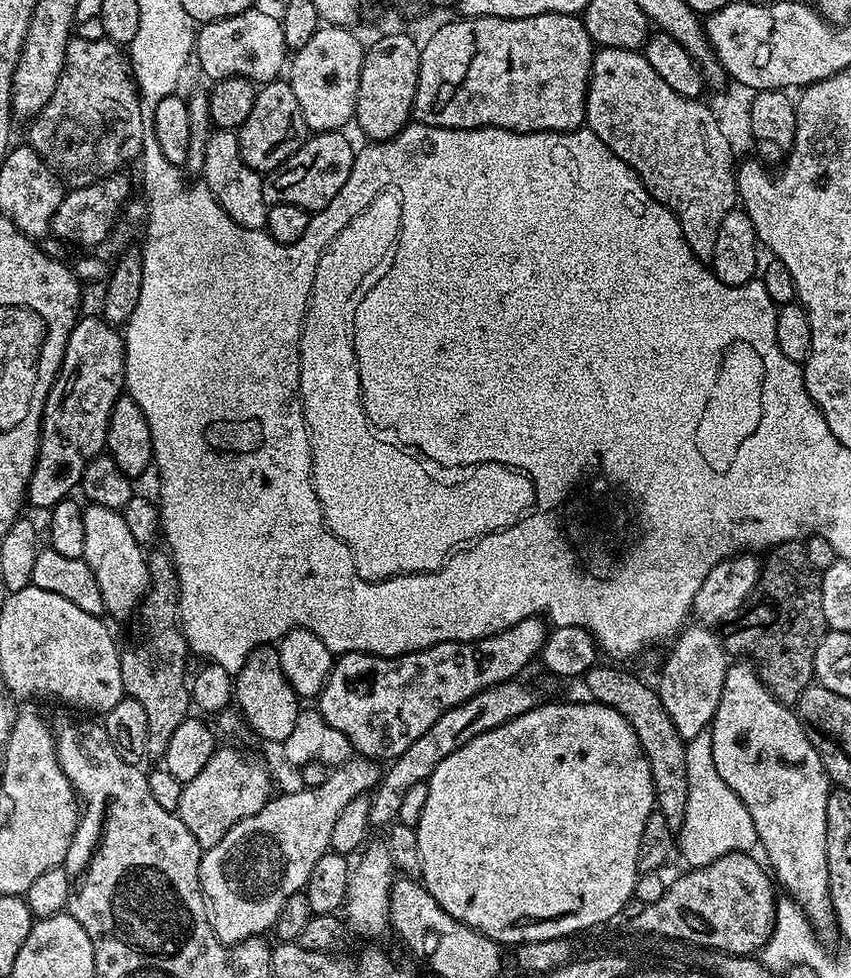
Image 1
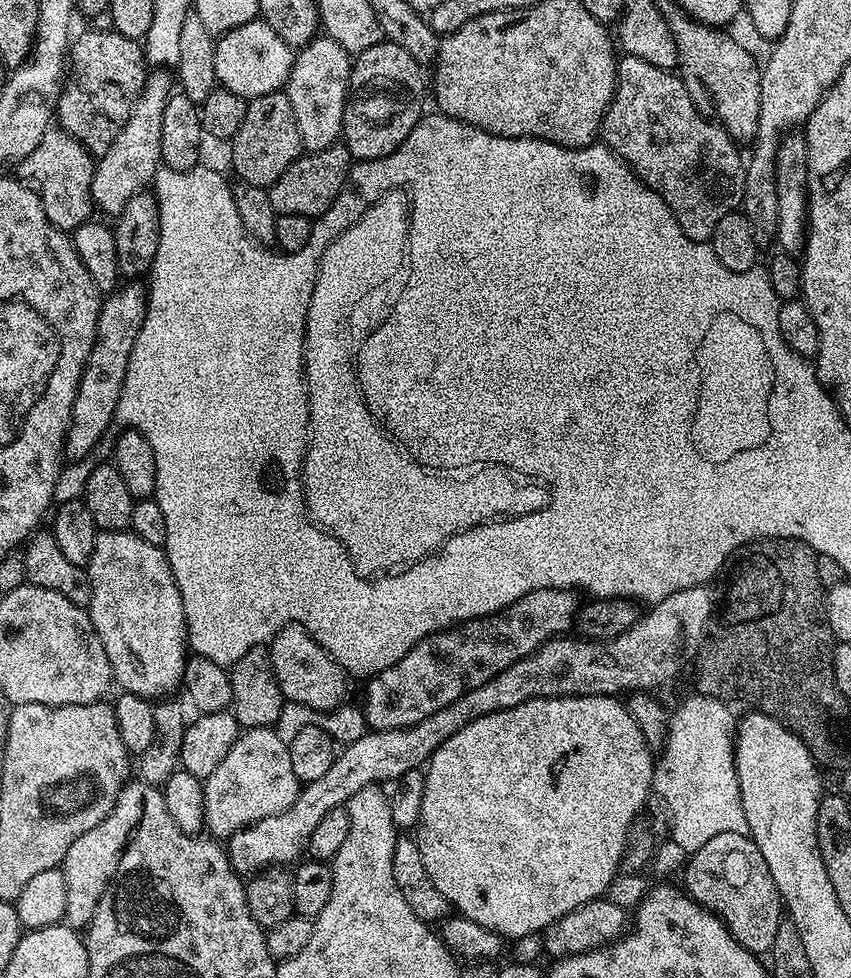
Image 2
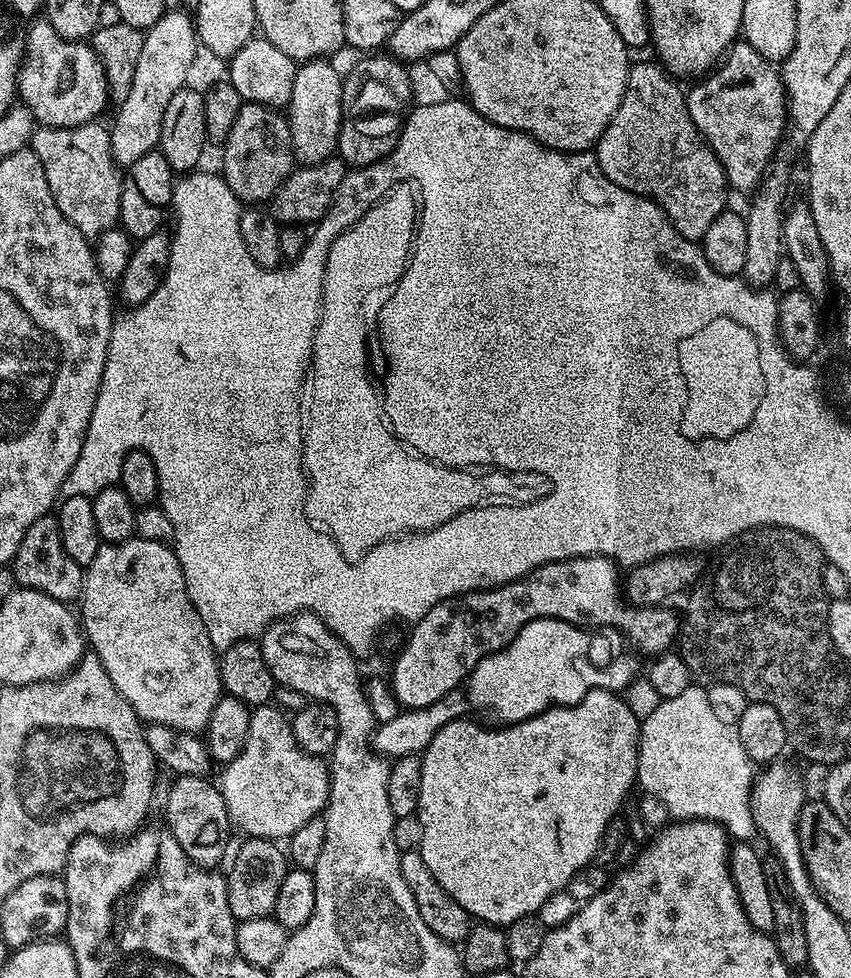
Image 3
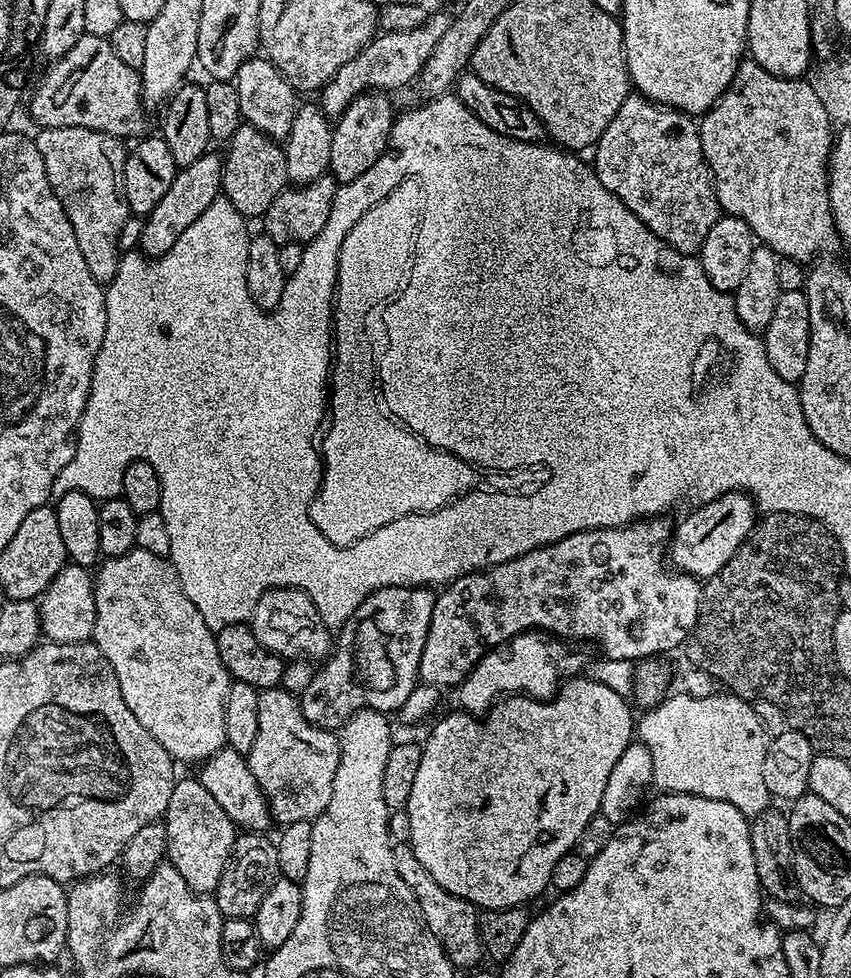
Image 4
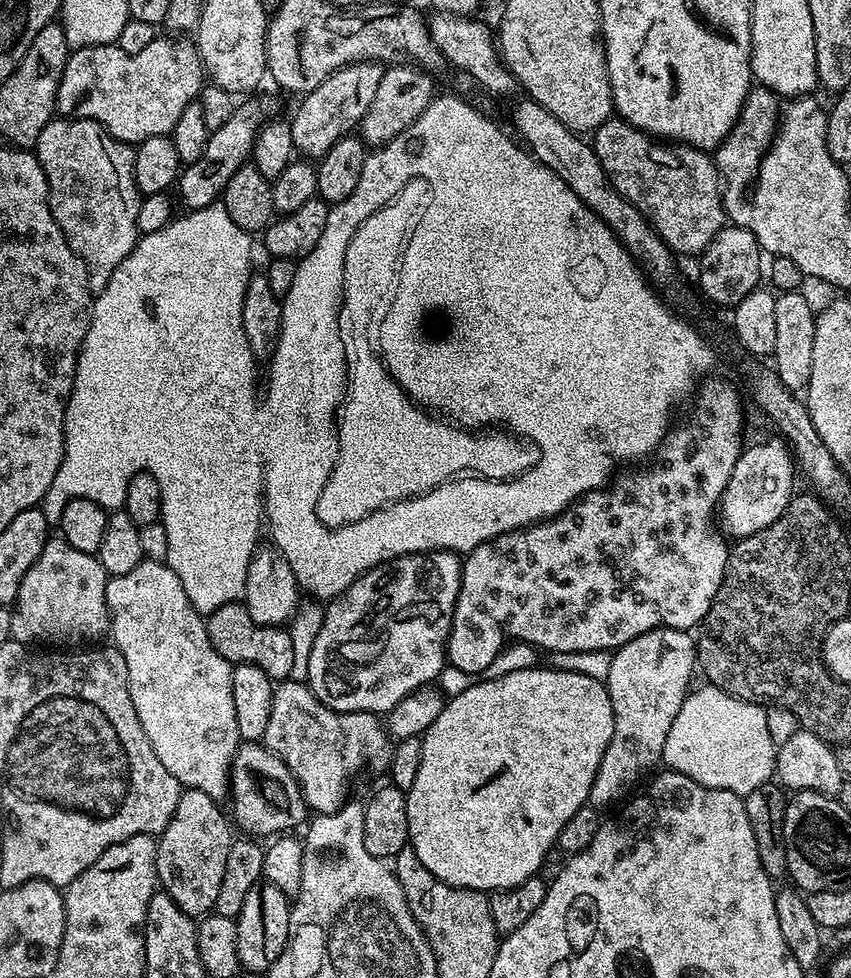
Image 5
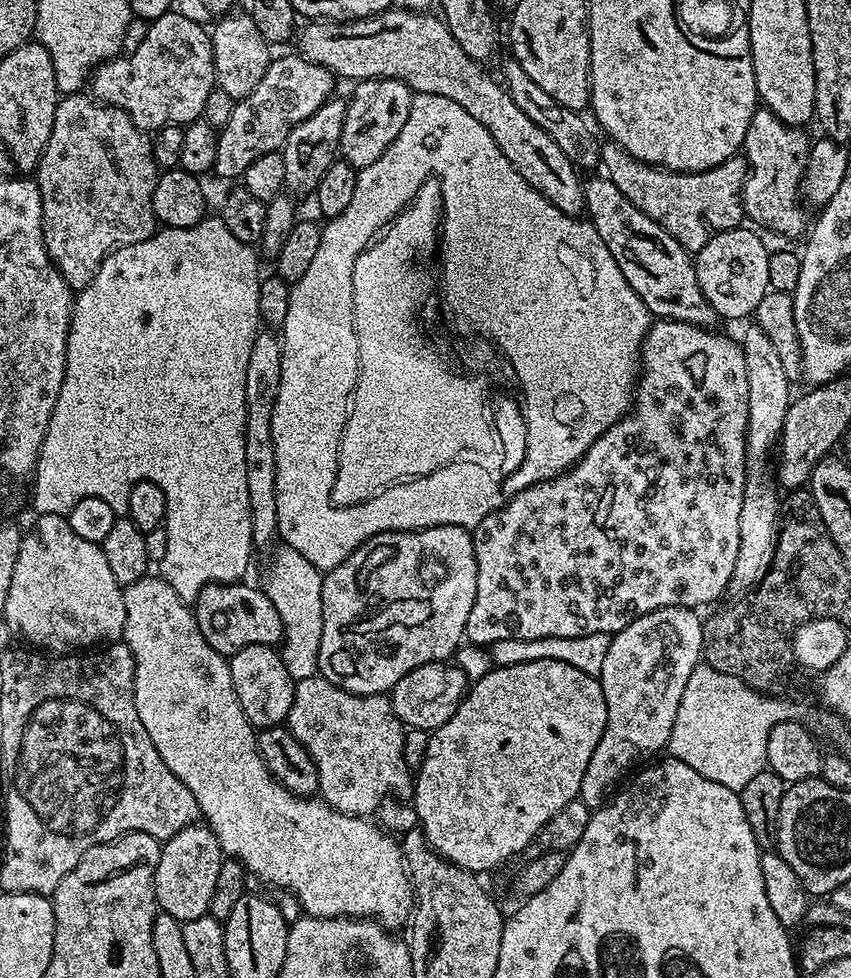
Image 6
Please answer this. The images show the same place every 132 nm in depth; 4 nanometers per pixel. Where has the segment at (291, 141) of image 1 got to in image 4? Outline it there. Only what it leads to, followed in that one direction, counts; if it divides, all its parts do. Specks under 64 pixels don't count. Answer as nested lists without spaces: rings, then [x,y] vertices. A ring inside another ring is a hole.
[[[241,123],[232,139],[227,141],[226,148],[228,153],[225,151],[222,156],[224,173],[220,179],[222,195],[246,218],[263,218],[266,210],[270,210],[270,202],[274,202],[289,183],[283,147],[262,134],[262,130]]]

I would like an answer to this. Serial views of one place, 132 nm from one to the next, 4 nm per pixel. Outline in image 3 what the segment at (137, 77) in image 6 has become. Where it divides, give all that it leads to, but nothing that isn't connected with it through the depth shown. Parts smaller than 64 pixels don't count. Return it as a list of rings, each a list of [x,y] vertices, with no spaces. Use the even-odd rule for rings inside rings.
[[[36,18],[26,28],[24,63],[20,65],[18,73],[18,96],[23,107],[32,111],[32,119],[37,125],[45,128],[73,128],[79,124],[91,124],[99,117],[96,115],[108,104],[110,89],[91,43],[62,38],[58,30],[50,26],[48,19]]]

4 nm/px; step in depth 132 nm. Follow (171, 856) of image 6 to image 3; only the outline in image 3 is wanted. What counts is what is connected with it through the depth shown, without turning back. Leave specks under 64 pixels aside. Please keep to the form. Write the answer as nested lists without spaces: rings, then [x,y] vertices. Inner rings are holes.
[[[176,776],[168,790],[168,801],[162,805],[162,812],[168,819],[167,831],[186,850],[186,858],[190,858],[198,866],[215,869],[216,864],[229,851],[228,828],[230,821],[226,802],[222,798],[219,787],[211,784],[211,779],[203,776]]]

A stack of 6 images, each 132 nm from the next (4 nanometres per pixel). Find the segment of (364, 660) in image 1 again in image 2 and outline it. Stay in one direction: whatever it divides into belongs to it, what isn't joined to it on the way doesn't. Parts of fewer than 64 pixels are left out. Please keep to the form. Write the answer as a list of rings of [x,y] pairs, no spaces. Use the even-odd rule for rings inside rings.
[[[533,588],[530,594],[518,598],[518,602],[502,612],[483,616],[481,620],[467,620],[464,624],[422,638],[422,642],[415,644],[406,658],[394,662],[394,666],[382,670],[365,683],[368,685],[364,688],[362,709],[367,727],[381,732],[414,726],[422,722],[422,718],[430,718],[430,714],[442,710],[442,706],[450,706],[450,702],[462,698],[462,694],[482,686],[482,682],[490,682],[490,678],[506,670],[506,666],[518,662],[523,656],[532,655],[548,640],[563,637],[567,633],[564,631],[567,628],[569,631],[574,624],[578,607],[576,596],[575,591],[566,588]]]

